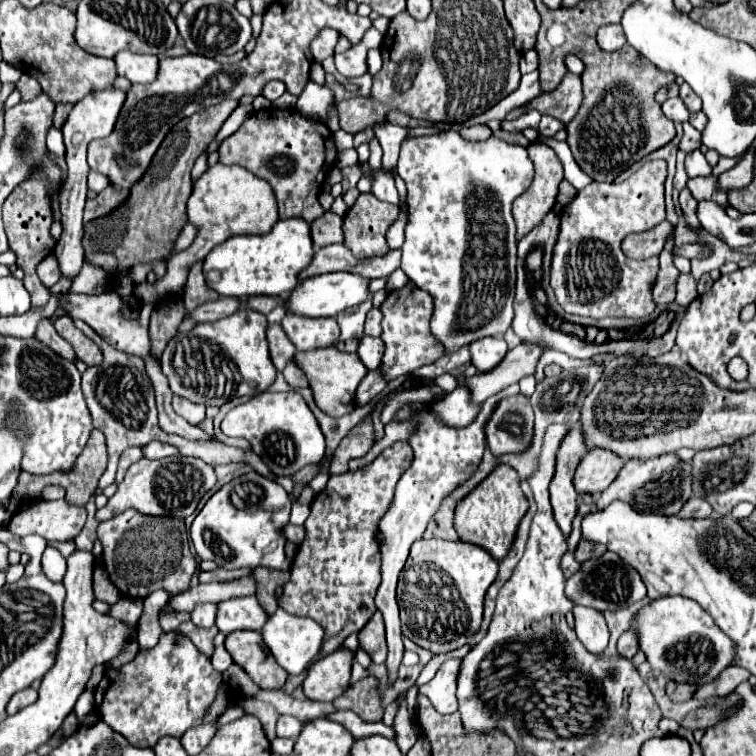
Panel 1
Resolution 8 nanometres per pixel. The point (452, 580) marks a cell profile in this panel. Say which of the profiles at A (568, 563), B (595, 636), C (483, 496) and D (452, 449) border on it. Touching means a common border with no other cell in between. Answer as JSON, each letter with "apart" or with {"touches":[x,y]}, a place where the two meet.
{"A":"apart","B":"apart","C":{"touches":[479,547]},"D":{"touches":[396,586]}}

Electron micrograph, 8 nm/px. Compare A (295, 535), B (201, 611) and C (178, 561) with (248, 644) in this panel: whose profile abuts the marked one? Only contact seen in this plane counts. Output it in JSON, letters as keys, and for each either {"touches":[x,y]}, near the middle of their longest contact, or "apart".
{"A":"apart","B":"apart","C":"apart"}

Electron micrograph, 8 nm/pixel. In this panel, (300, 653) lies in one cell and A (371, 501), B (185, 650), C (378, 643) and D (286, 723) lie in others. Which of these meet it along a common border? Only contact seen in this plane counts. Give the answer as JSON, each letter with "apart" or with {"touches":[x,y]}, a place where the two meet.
{"A":{"touches":[313,621]},"B":"apart","C":"apart","D":"apart"}

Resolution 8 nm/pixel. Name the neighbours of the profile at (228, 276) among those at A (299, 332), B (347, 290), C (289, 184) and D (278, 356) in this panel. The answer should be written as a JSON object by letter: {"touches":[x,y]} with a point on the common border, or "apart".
{"A":"apart","B":{"touches":[294,289]},"C":{"touches":[296,216]},"D":"apart"}

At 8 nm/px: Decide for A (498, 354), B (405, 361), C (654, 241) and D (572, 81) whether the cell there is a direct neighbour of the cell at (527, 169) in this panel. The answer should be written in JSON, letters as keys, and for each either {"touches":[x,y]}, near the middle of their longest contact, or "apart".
{"A":{"touches":[485,337]},"B":{"touches":[431,314]},"C":"apart","D":"apart"}

